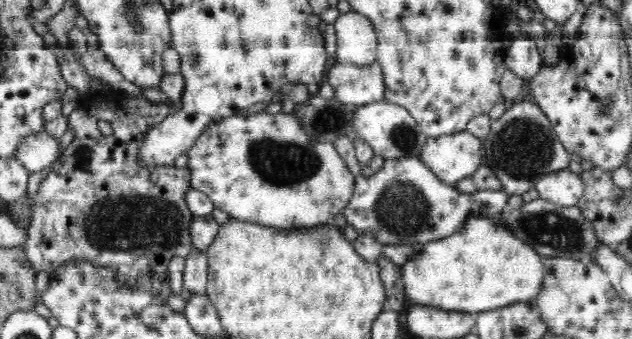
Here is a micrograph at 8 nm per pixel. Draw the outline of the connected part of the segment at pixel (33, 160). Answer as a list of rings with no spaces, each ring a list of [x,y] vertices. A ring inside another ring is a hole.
[[[46,132],[28,136],[16,150],[16,160],[30,172],[40,172],[60,158],[60,141]]]

